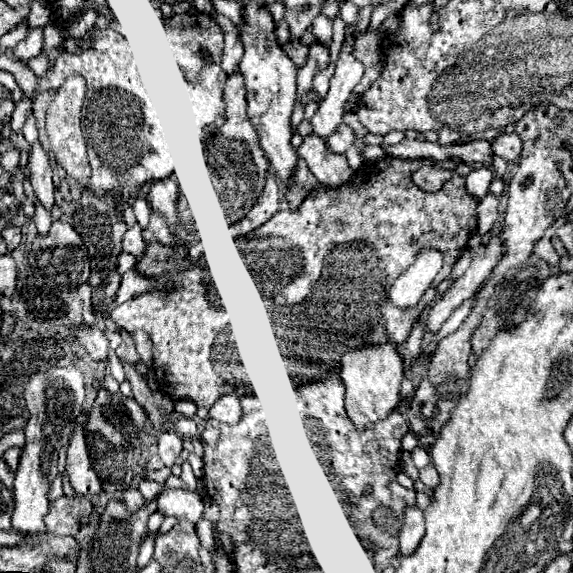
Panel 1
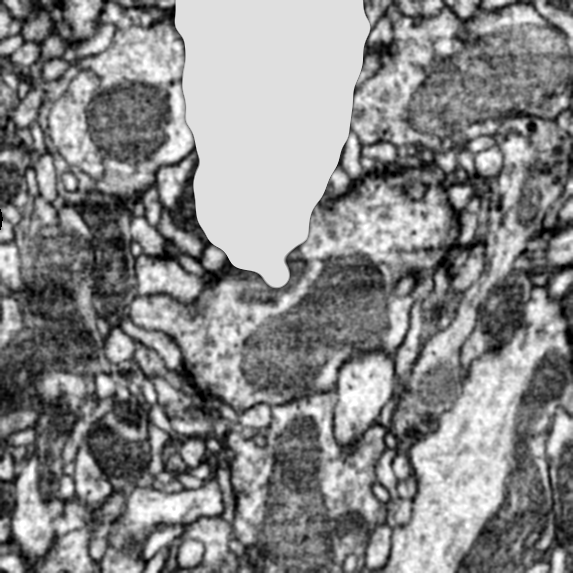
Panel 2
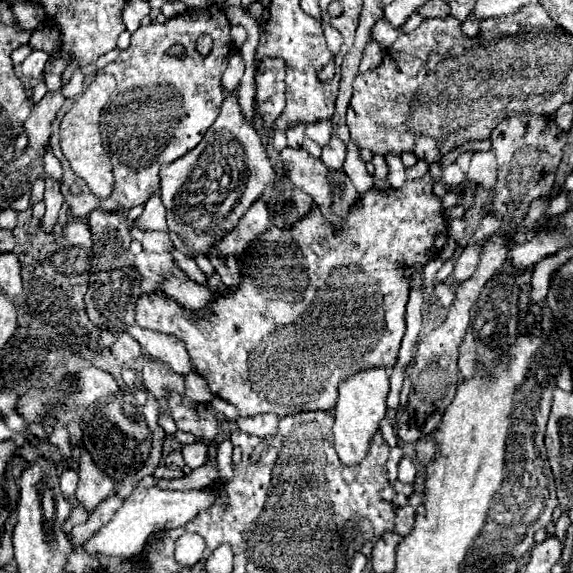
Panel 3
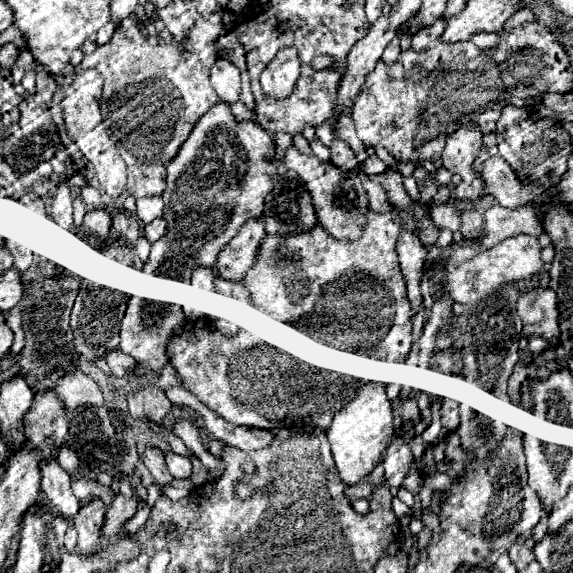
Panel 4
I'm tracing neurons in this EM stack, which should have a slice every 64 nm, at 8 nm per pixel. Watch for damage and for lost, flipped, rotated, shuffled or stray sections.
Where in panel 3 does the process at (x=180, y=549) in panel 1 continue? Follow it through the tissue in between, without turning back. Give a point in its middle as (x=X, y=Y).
(x=293, y=520)

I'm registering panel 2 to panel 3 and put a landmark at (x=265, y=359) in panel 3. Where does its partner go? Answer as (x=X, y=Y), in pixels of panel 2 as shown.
(x=259, y=351)

